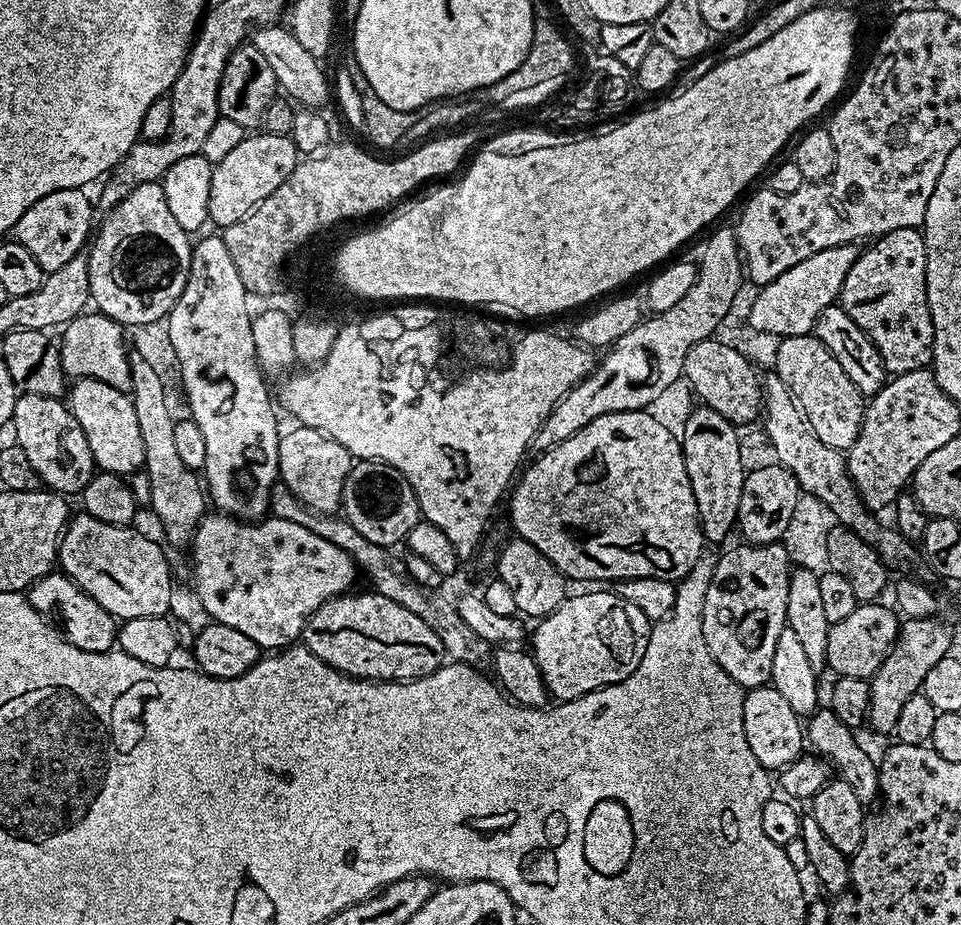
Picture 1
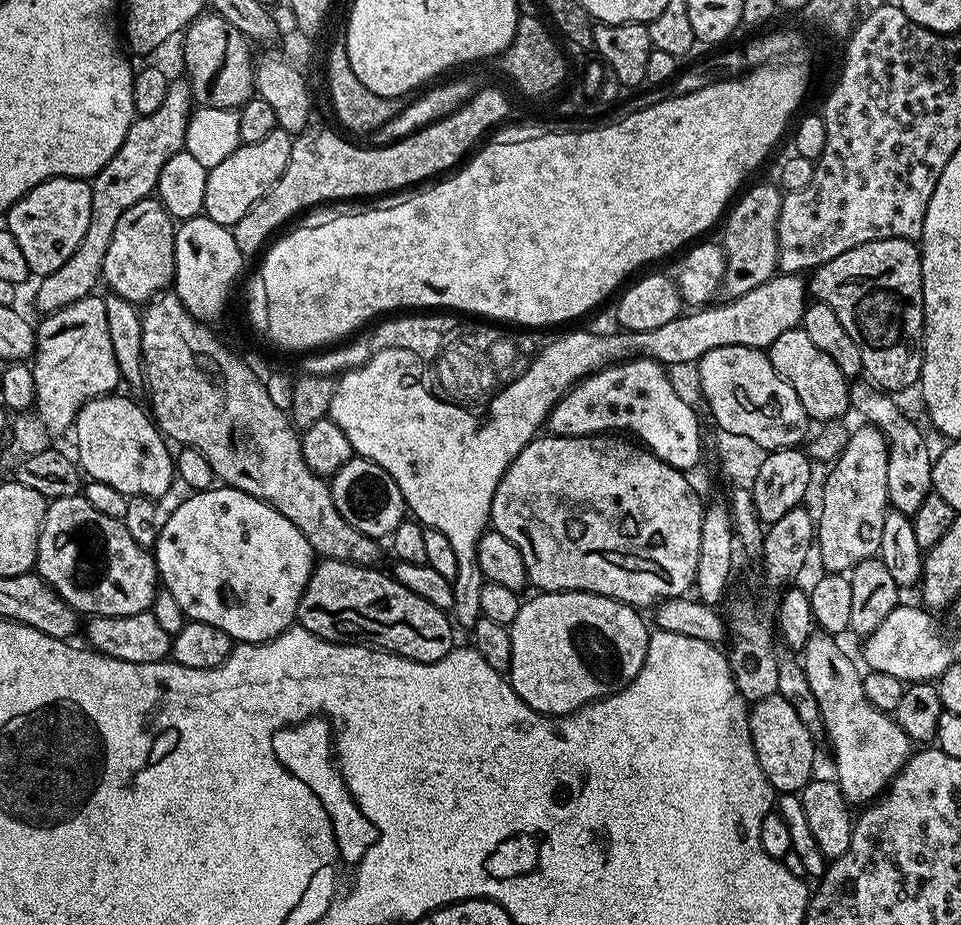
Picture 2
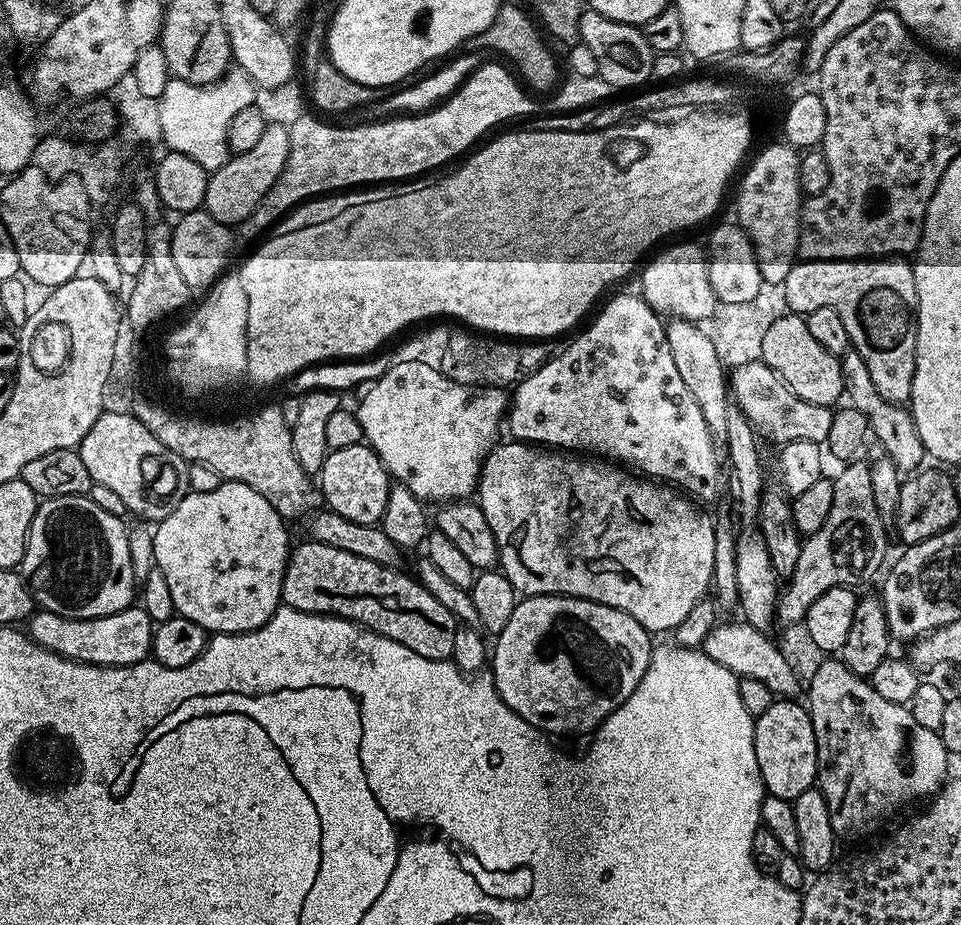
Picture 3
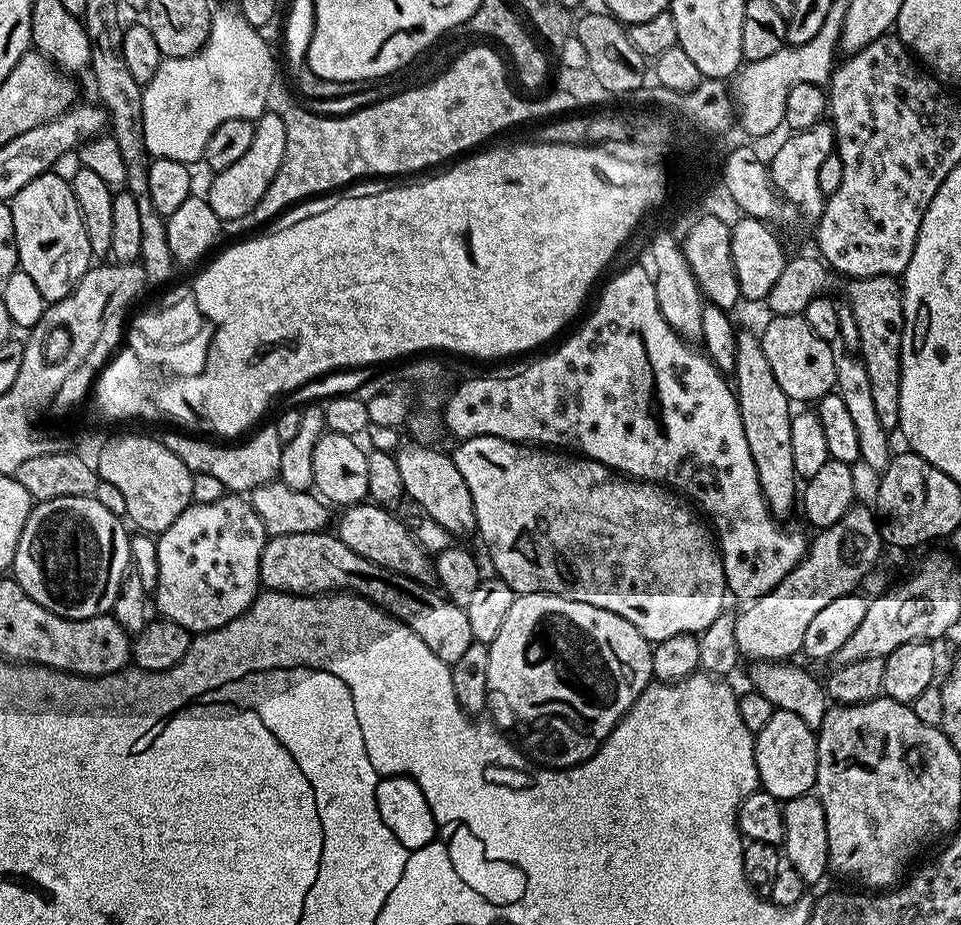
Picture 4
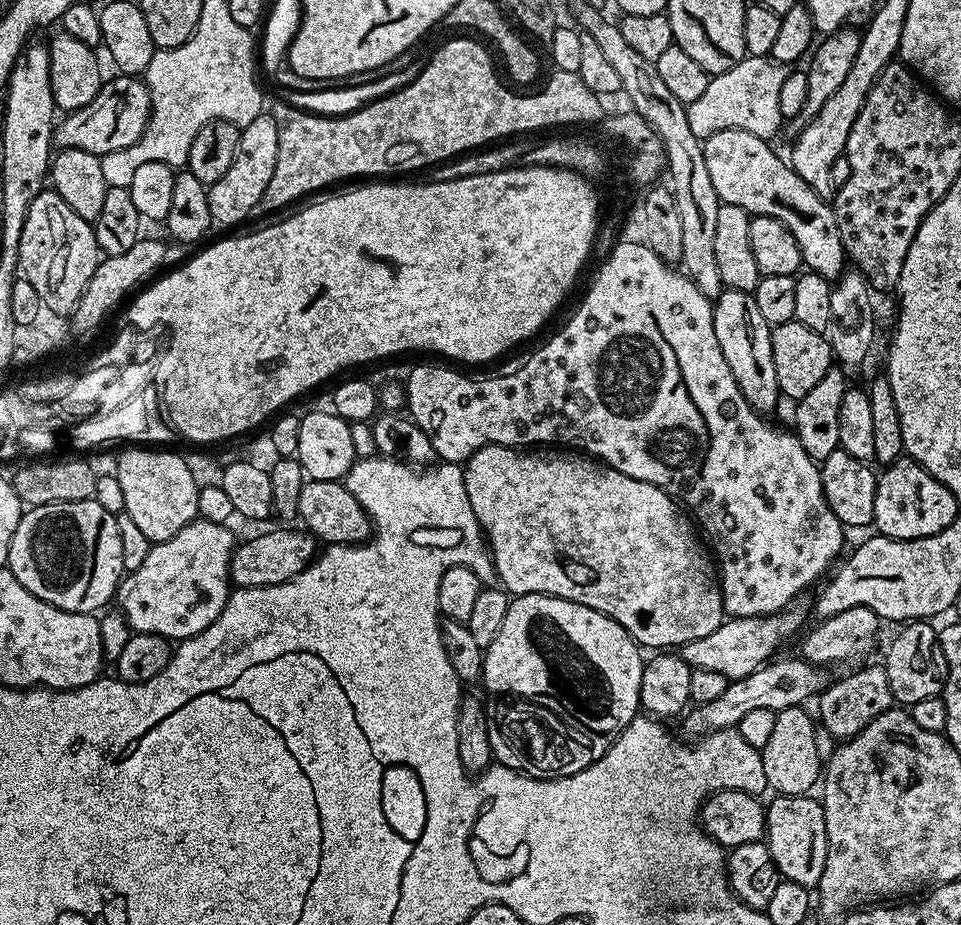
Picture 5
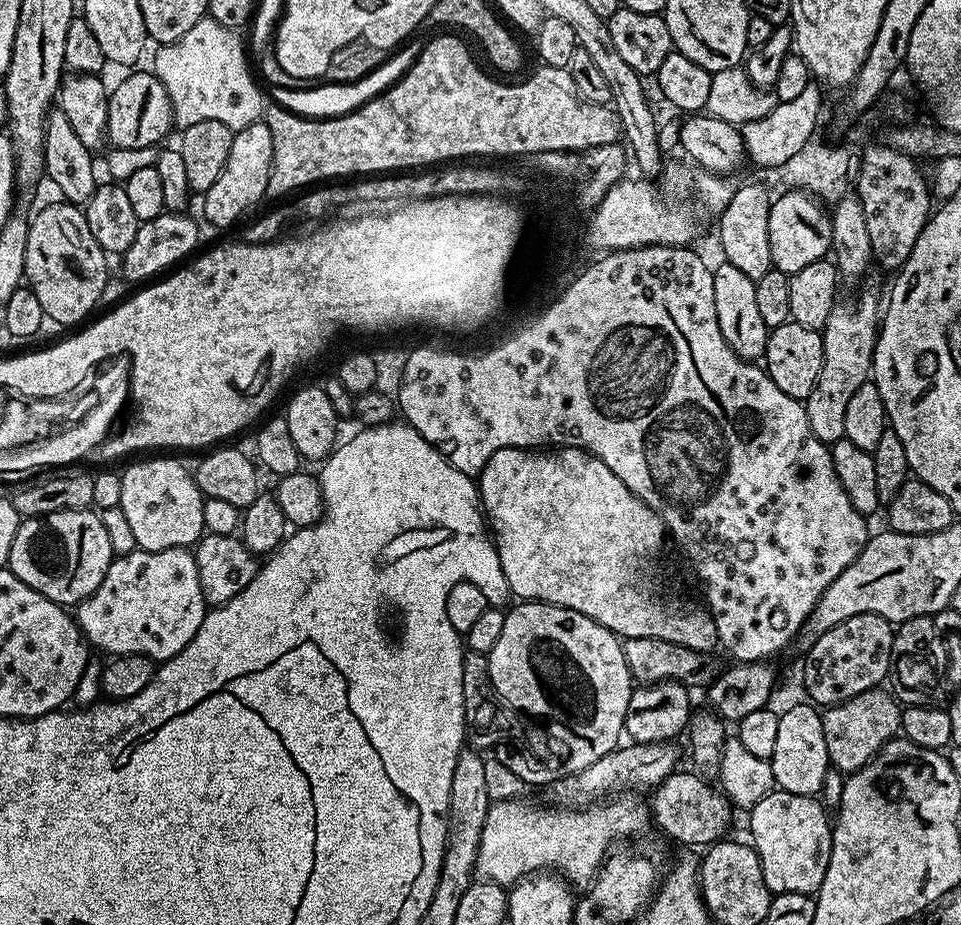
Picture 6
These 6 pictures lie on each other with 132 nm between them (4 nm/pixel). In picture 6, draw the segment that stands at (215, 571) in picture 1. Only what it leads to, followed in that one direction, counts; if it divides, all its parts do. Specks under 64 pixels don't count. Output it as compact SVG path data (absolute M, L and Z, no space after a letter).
M171 548L157 552L135 550L125 556L116 556L106 570L106 578L90 594L75 605L74 615L77 624L84 632L84 639L97 653L113 656L142 654L153 662L163 662L171 656L177 656L198 634L206 615L206 605L202 586L198 582L196 557L188 548Z

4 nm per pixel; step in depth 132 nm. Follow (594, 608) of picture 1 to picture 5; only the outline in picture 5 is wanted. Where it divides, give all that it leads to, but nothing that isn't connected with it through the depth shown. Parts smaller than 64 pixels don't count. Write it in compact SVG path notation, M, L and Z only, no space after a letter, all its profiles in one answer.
M531 592L525 596L516 596L511 601L506 610L506 618L502 621L502 626L498 630L498 638L490 642L490 646L484 653L484 671L482 673L482 684L485 684L496 694L507 694L510 696L521 696L530 701L535 707L543 708L546 712L557 712L561 718L568 720L568 724L576 724L576 728L584 728L584 732L592 732L594 743L600 744L598 736L617 737L631 720L641 711L640 687L642 686L642 670L644 669L645 657L642 653L641 645L637 644L621 626L617 620L611 620L606 614L594 610L590 606L582 606L578 602L563 600L557 596L547 596L541 592Z

